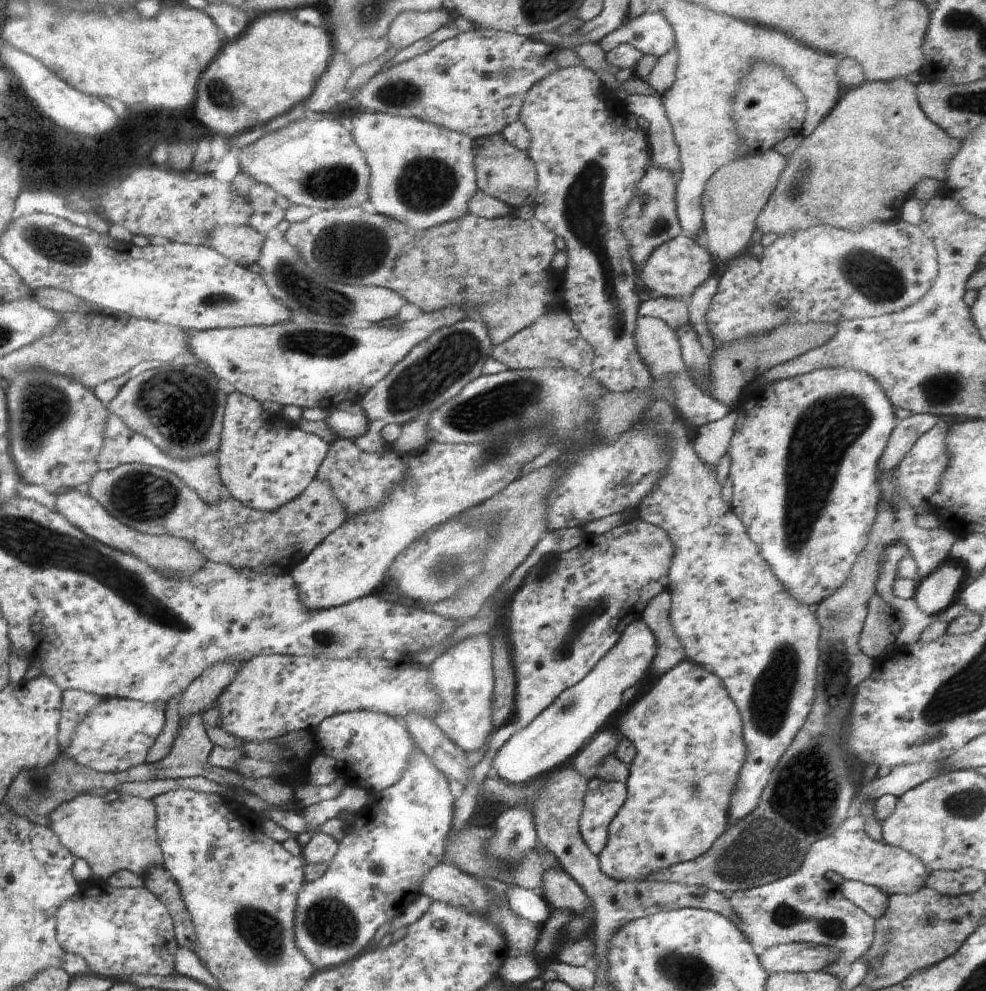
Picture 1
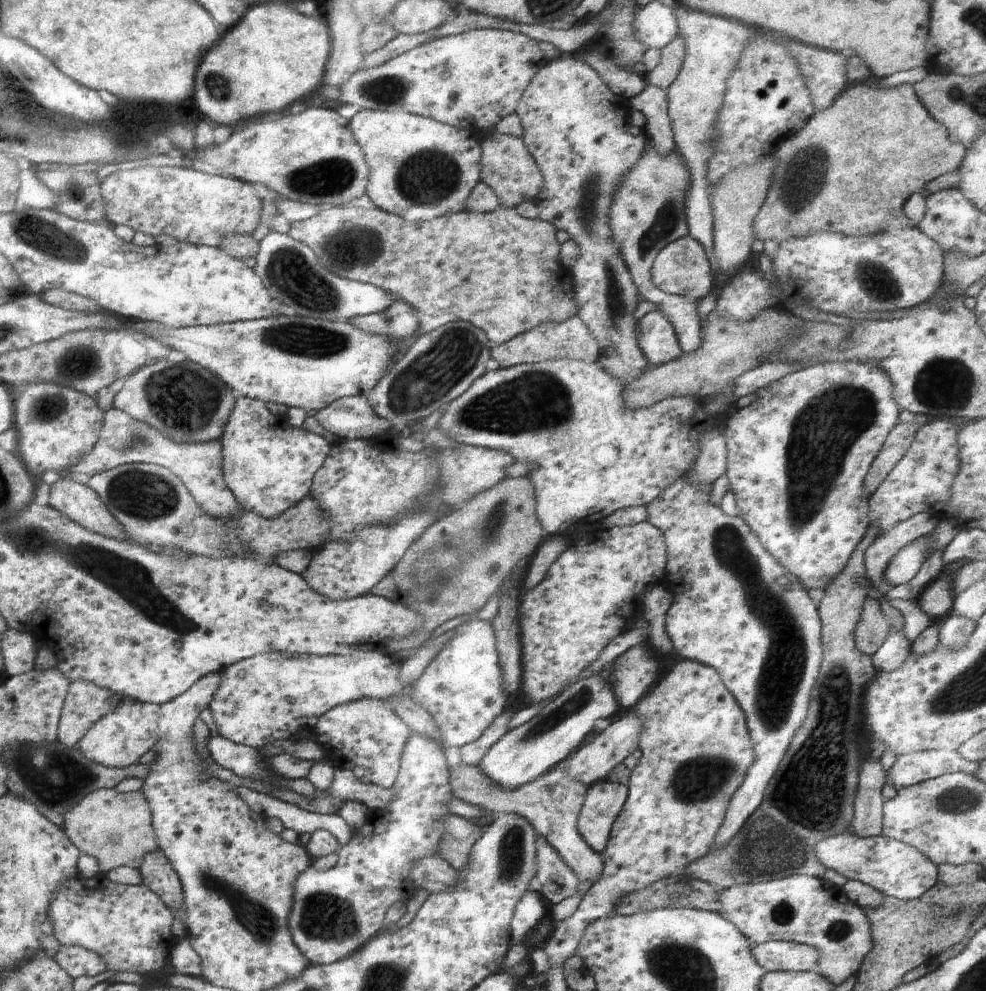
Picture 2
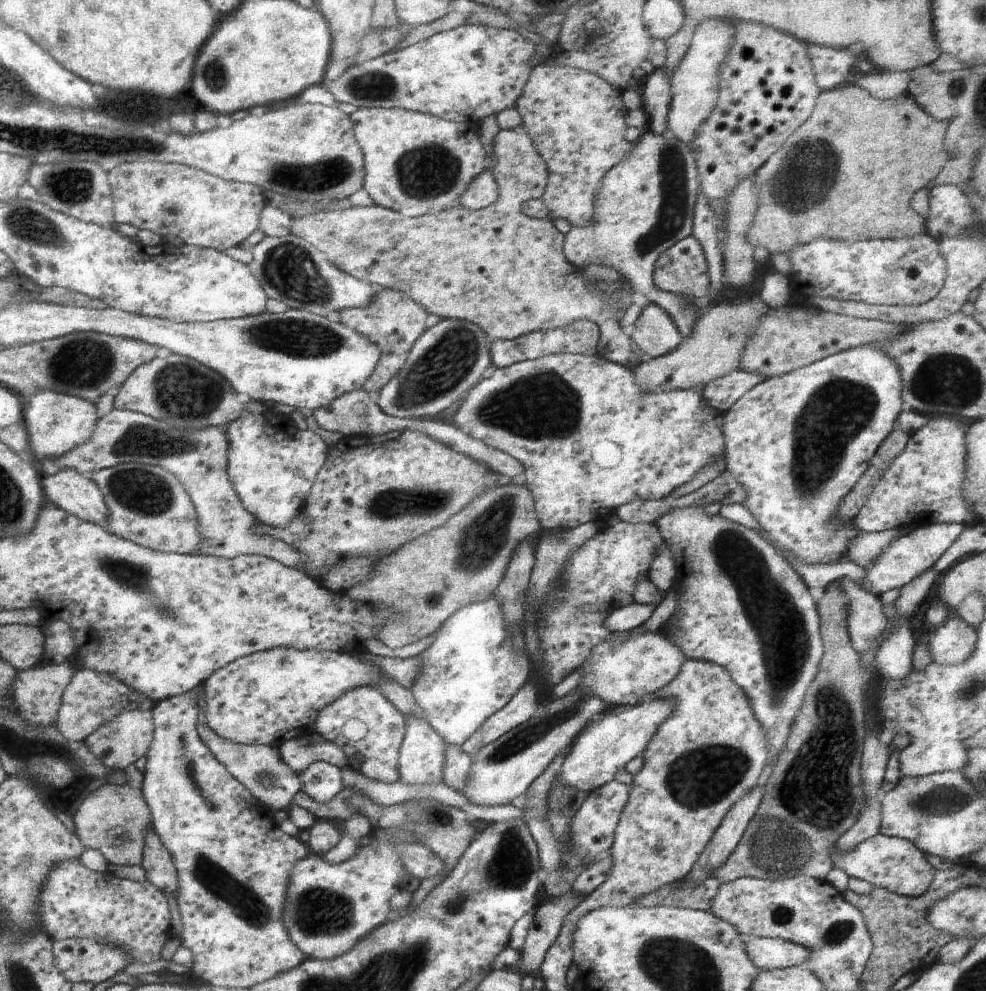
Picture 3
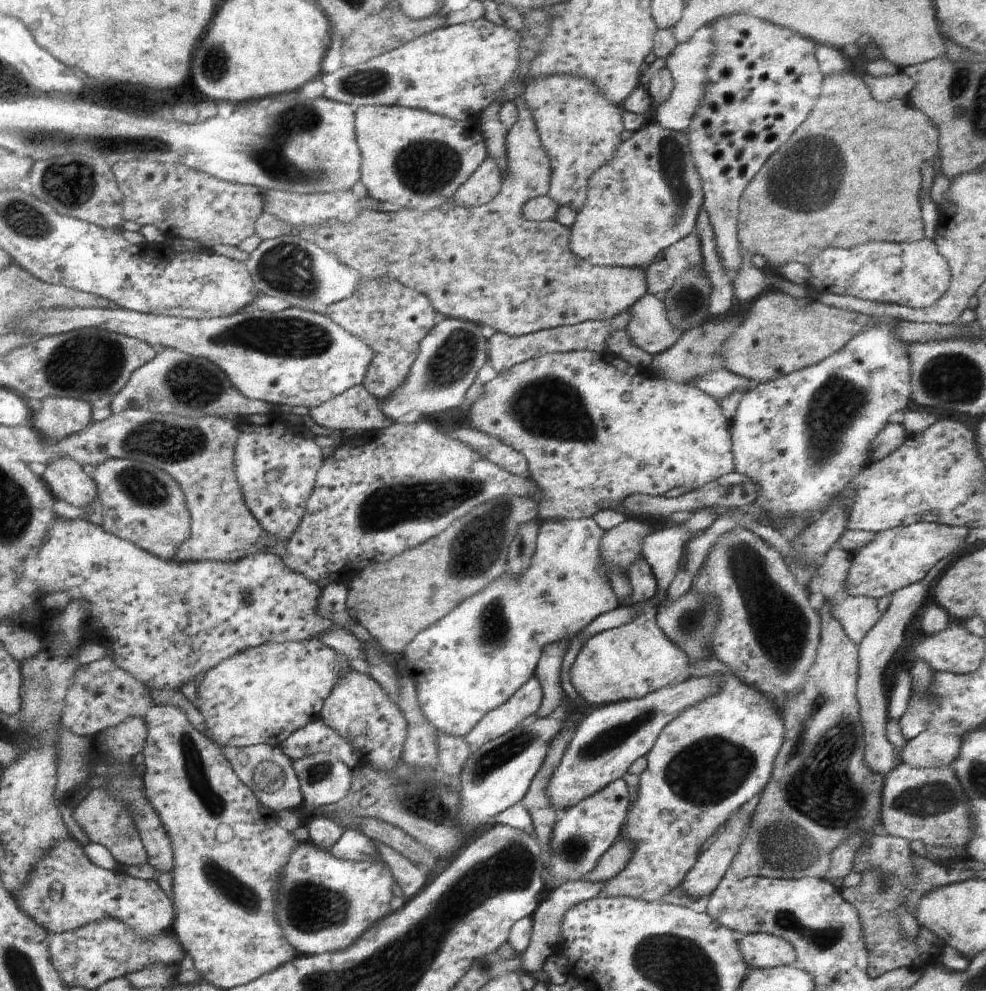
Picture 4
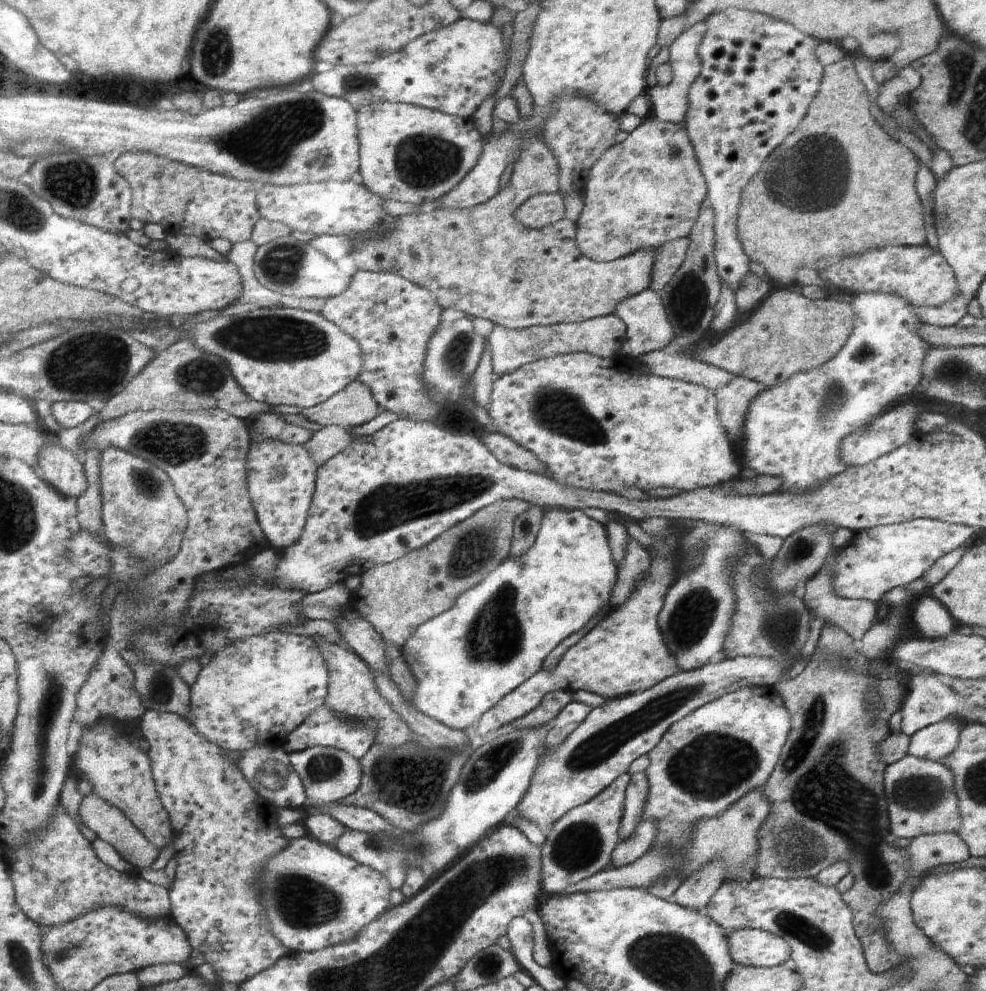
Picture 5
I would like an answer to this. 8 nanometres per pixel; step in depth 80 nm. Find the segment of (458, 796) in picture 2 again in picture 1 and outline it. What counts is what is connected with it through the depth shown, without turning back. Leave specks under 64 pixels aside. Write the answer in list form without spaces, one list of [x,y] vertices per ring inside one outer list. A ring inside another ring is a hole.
[[[570,767],[556,770],[546,778],[547,782],[544,784],[544,788],[533,790],[533,787],[529,784],[515,786],[503,782],[496,775],[491,774],[483,780],[477,798],[482,802],[485,802],[485,800],[486,802],[490,802],[490,800],[497,801],[500,804],[505,804],[506,808],[511,804],[522,803],[532,809],[536,822],[537,838],[540,840],[539,846],[552,852],[559,860],[562,870],[578,883],[578,886],[587,894],[593,906],[591,929],[595,936],[594,957],[603,958],[611,936],[625,924],[659,912],[684,907],[708,909],[726,915],[726,918],[734,922],[735,912],[730,900],[718,891],[706,887],[665,883],[650,879],[617,881],[606,876],[600,870],[598,857],[586,846],[579,831],[579,820],[583,811],[587,778]]]

